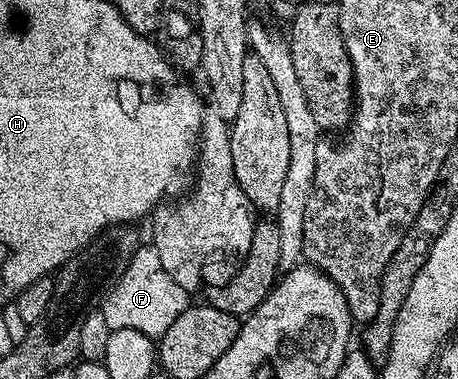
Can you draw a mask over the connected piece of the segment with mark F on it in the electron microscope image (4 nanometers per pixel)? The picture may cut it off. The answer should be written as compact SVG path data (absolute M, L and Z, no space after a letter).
M140 248L135 251L134 258L127 262L122 272L112 283L111 289L102 297L99 309L109 328L121 330L133 328L146 334L148 338L157 340L181 316L181 312L189 305L188 291L181 289L161 268L161 260L157 260L154 249Z

